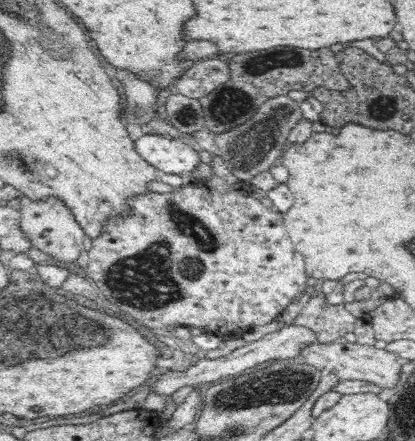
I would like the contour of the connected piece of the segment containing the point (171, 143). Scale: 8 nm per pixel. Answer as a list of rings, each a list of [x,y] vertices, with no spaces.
[[[139,135],[134,148],[160,174],[190,175],[200,162],[192,142],[173,136]]]

